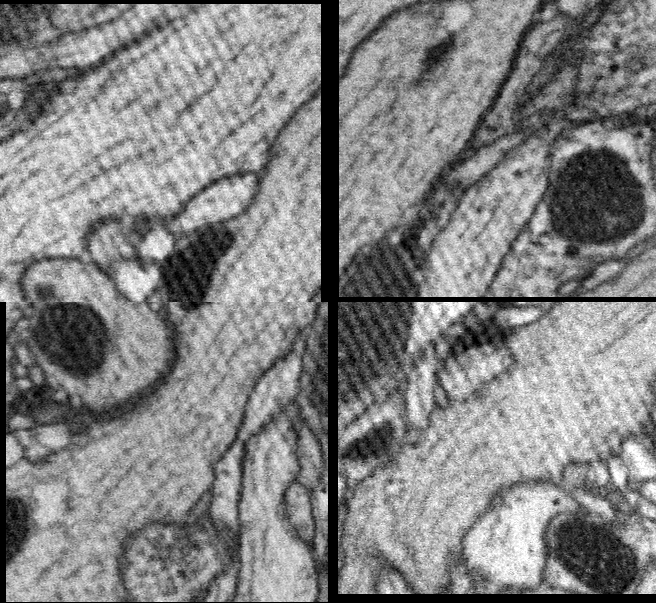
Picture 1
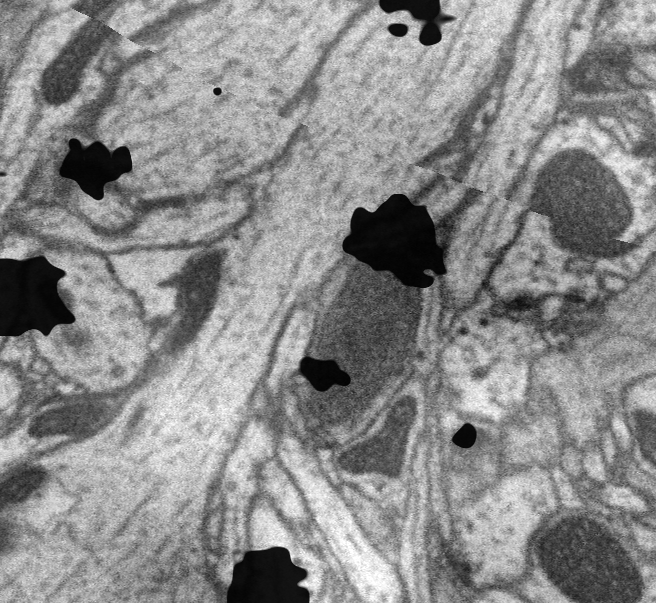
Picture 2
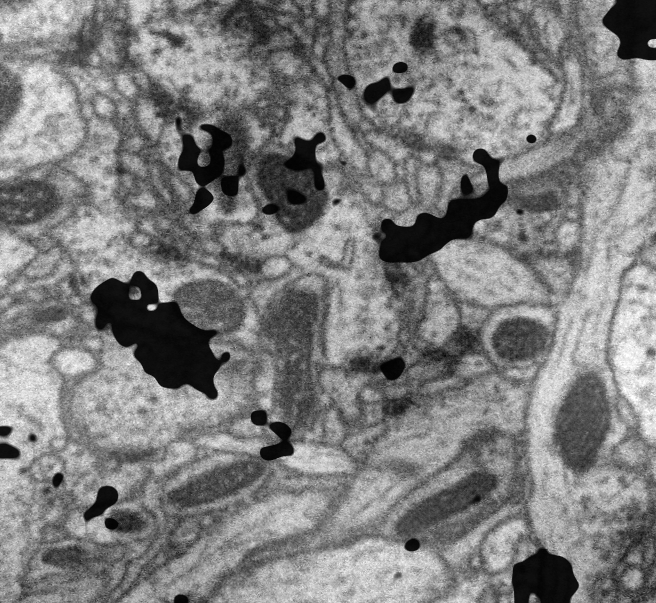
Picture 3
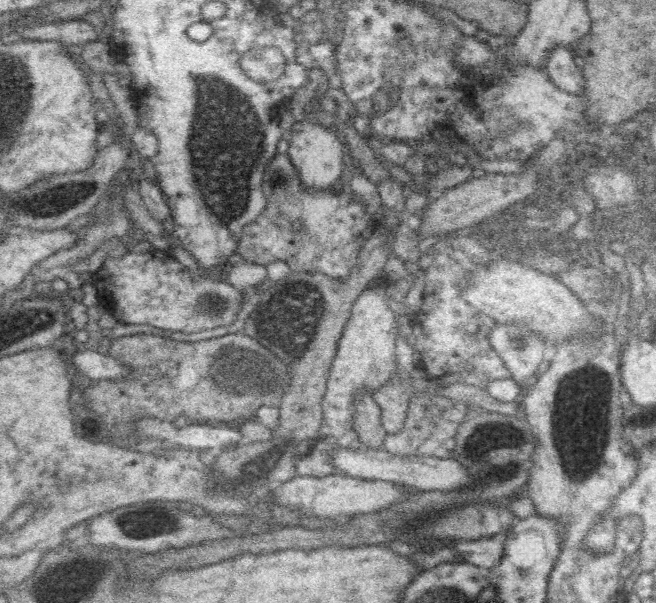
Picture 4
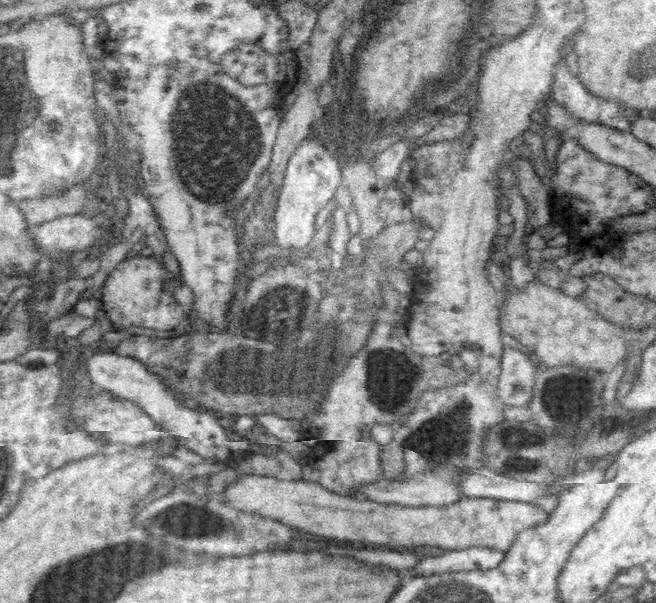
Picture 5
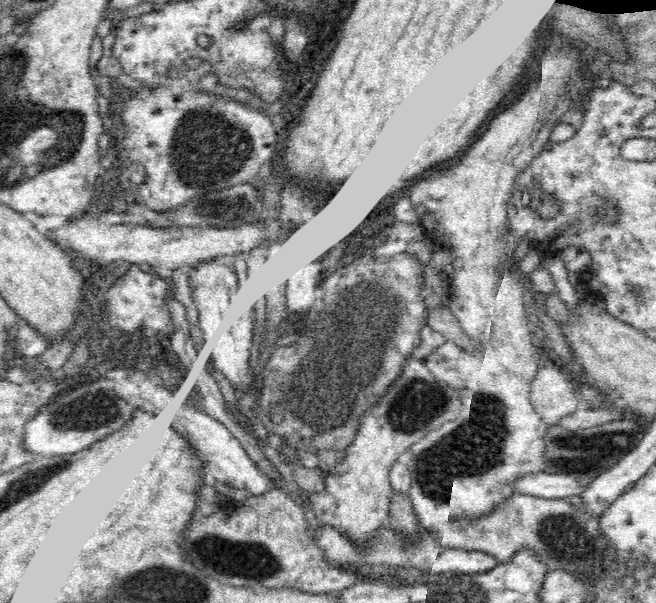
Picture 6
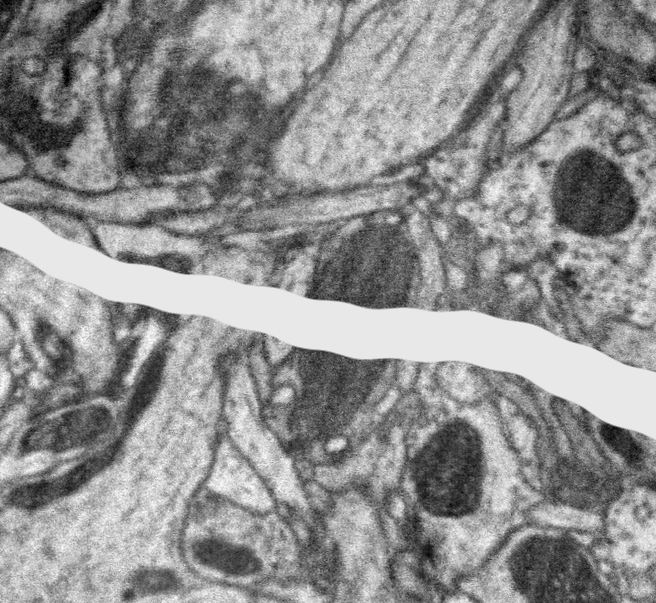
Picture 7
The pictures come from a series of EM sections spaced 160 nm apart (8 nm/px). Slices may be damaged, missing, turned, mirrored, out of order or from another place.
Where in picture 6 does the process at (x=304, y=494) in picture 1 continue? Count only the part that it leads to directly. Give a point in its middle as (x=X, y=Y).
(x=228, y=468)

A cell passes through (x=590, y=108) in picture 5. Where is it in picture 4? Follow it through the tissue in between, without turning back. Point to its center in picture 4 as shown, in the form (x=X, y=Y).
(x=561, y=66)

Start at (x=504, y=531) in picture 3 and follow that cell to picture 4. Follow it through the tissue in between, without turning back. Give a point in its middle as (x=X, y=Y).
(x=486, y=554)

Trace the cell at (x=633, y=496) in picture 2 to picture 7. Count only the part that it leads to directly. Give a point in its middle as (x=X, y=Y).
(x=559, y=516)

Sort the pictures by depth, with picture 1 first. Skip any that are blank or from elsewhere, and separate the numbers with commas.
1, 2, 7, 6, 5, 4, 3

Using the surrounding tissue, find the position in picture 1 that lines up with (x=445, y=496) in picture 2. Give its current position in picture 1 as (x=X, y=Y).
(x=444, y=481)

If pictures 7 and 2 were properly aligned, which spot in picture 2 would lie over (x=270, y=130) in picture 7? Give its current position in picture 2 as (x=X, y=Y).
(x=274, y=156)

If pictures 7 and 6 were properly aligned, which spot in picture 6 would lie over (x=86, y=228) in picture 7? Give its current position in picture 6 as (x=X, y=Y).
(x=68, y=252)

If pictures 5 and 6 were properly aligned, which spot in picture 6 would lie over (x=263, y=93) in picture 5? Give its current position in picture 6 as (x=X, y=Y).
(x=260, y=99)

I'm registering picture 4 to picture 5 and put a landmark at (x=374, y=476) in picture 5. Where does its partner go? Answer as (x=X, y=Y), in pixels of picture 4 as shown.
(x=364, y=475)

